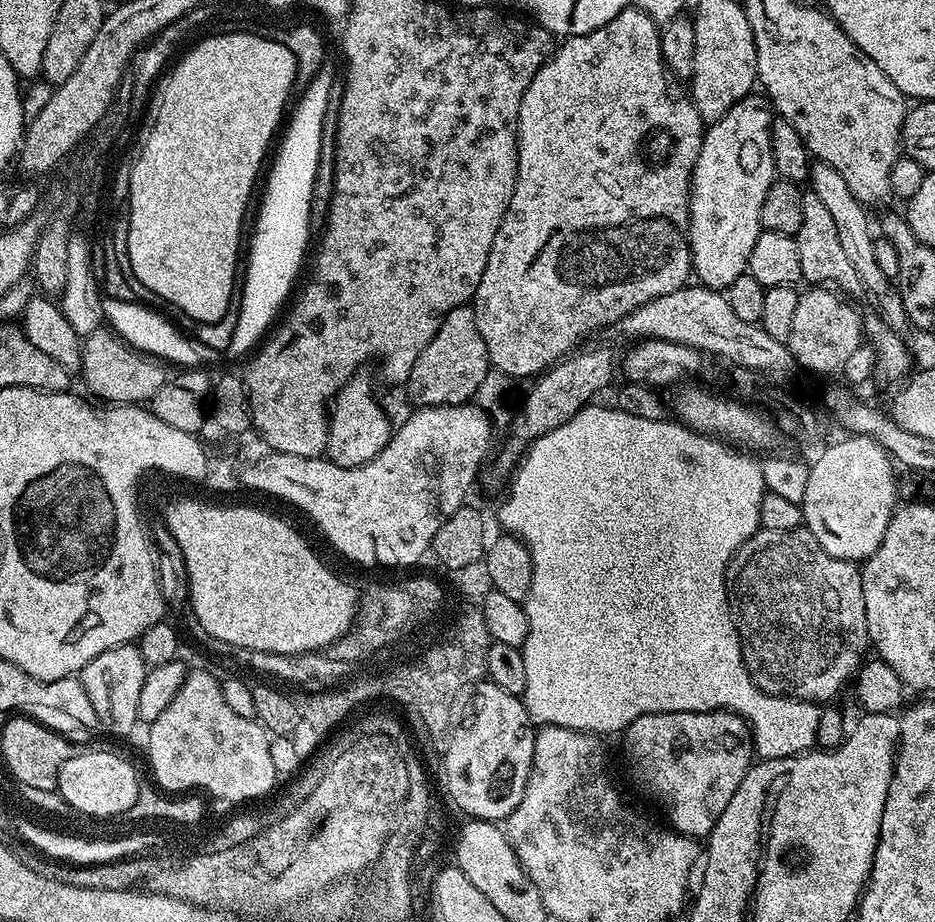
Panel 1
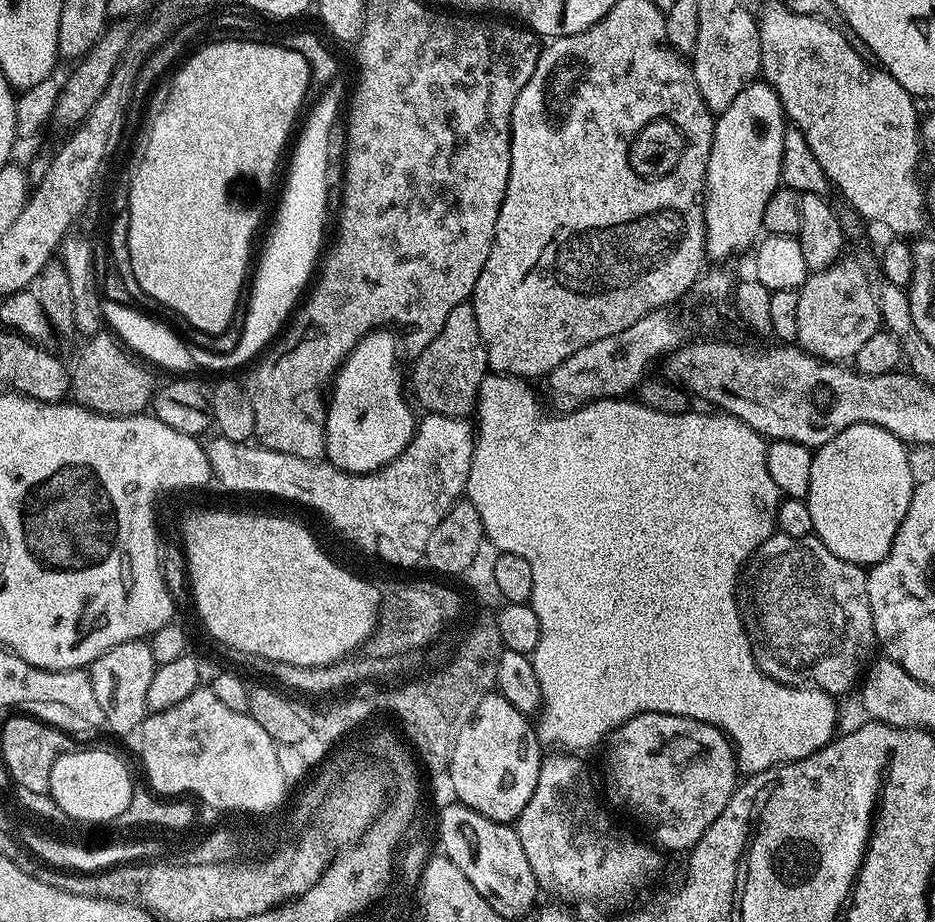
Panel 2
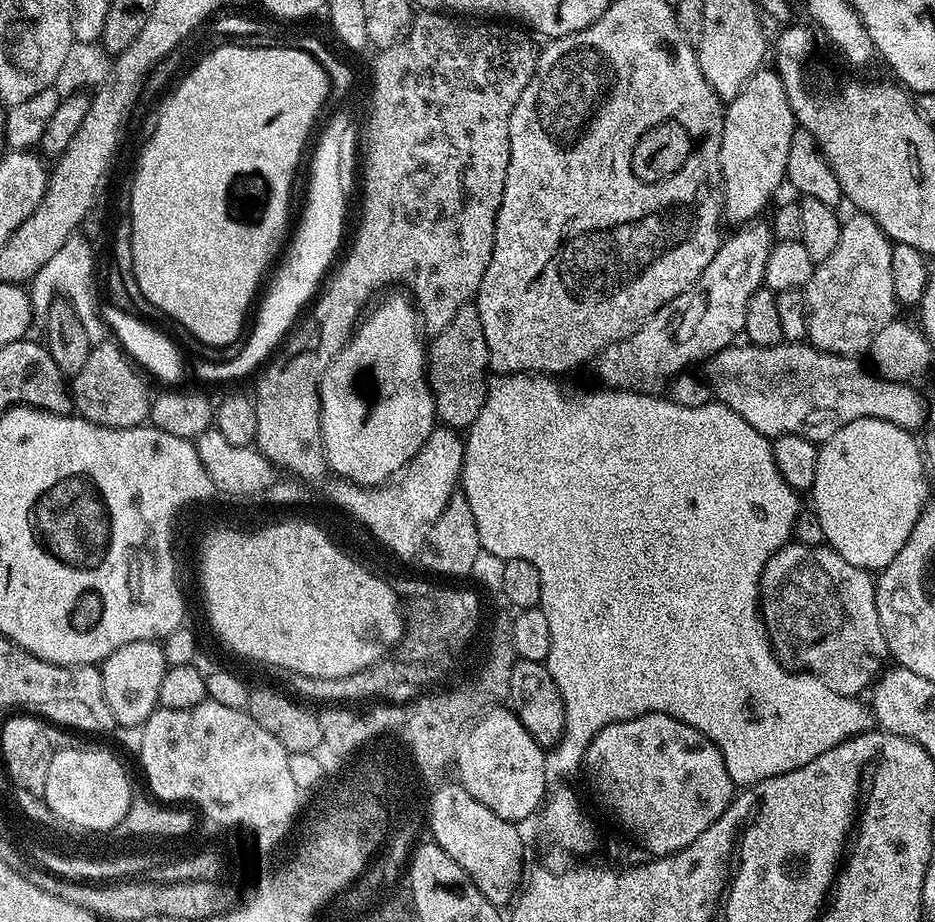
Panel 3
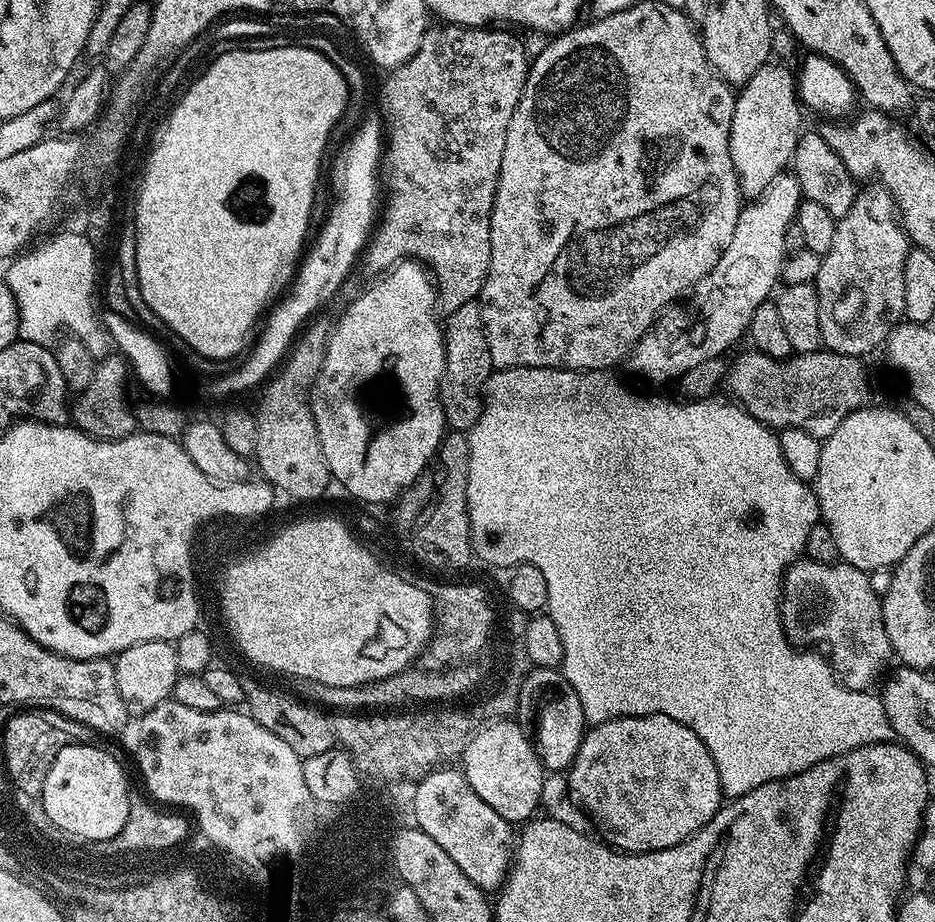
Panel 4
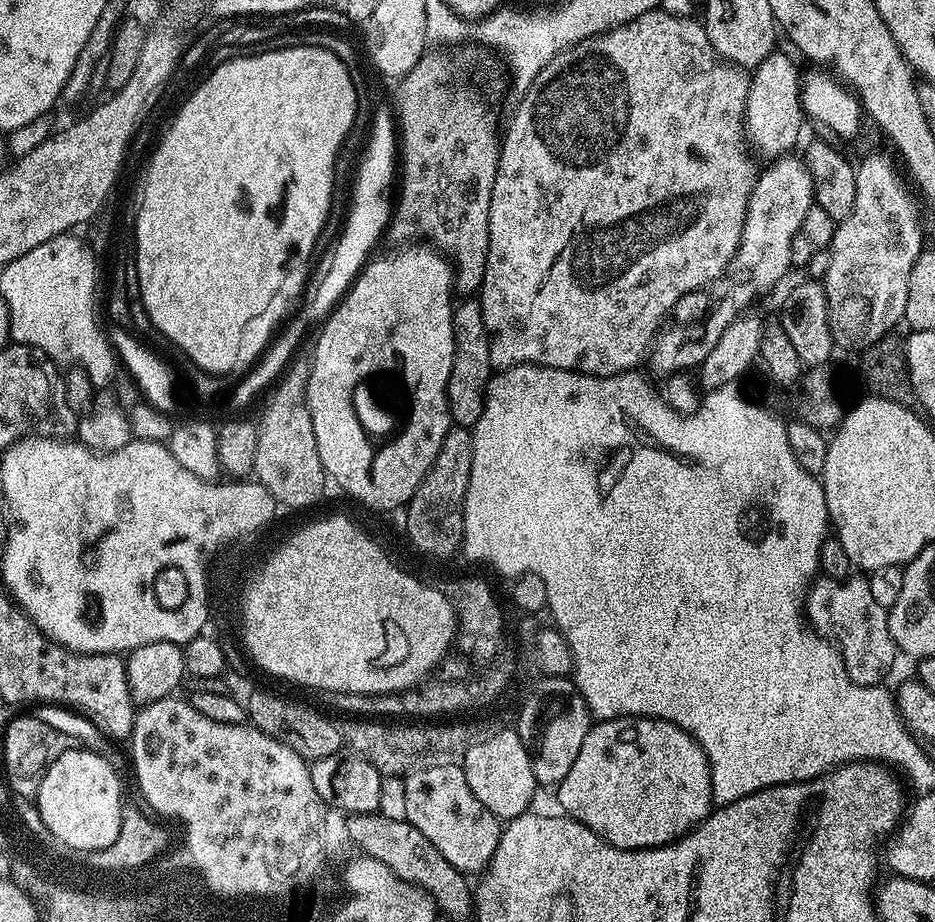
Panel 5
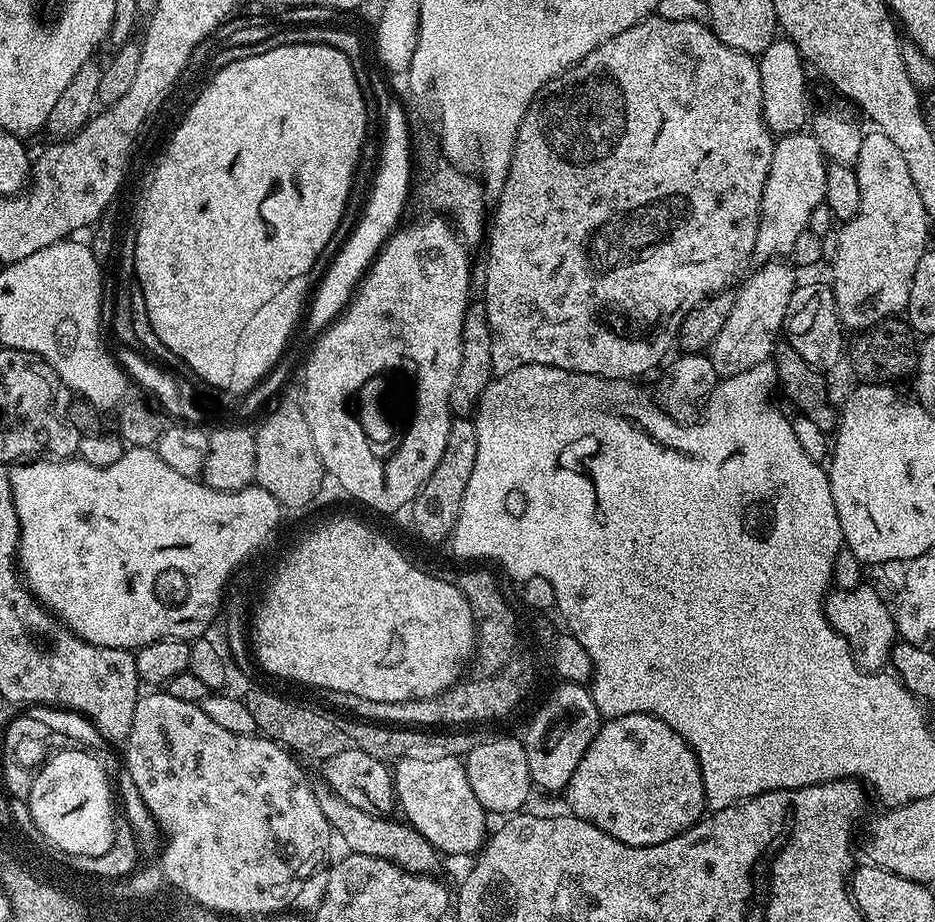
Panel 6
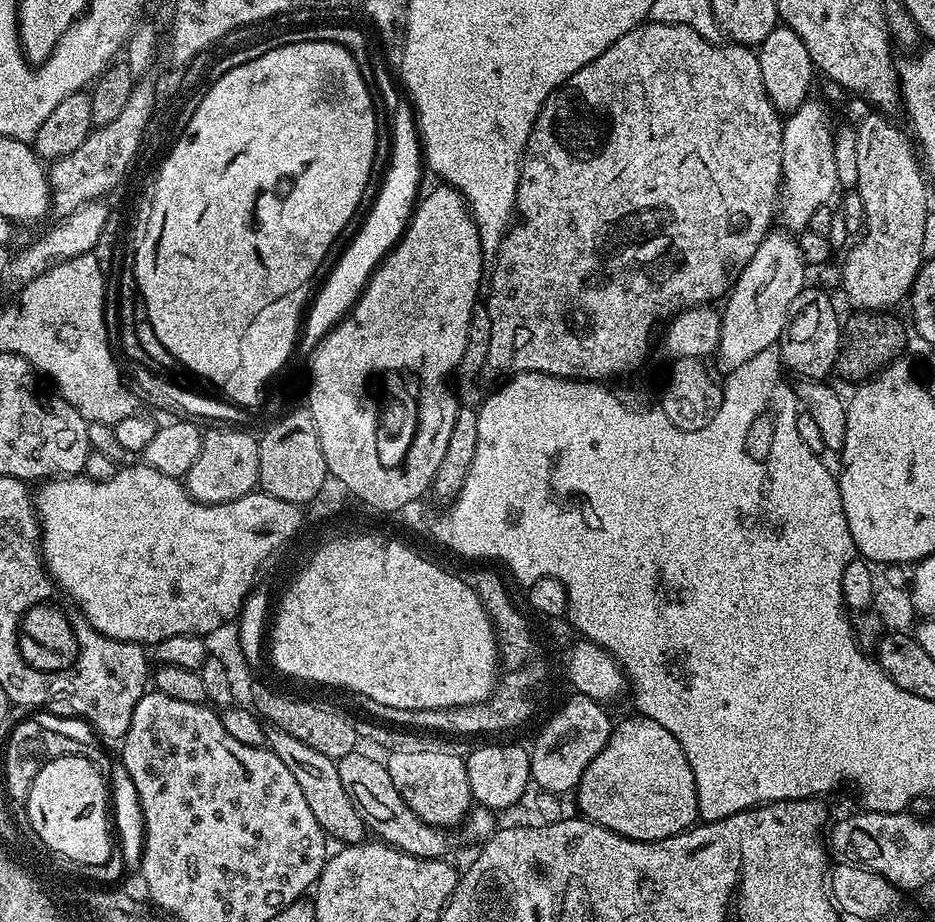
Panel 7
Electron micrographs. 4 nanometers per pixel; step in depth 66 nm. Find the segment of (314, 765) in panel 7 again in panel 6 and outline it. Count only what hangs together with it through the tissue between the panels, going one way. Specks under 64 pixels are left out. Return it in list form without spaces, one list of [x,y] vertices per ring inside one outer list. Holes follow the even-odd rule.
[[[325,782],[313,783],[312,789],[318,798],[318,806],[322,806],[322,814],[326,814],[326,822],[330,822],[333,833],[345,844],[347,851],[352,854],[377,856],[383,860],[394,862],[399,868],[408,872],[421,874],[439,873],[441,853],[437,852],[431,842],[422,834],[418,834],[407,822],[392,821],[392,818],[375,816],[366,813],[355,806],[350,806],[346,798],[332,792],[331,786]]]

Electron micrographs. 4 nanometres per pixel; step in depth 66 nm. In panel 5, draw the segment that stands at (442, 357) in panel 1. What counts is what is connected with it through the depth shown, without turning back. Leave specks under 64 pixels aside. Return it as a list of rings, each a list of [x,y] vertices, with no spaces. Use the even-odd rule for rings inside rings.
[[[464,298],[455,305],[454,322],[454,366],[450,370],[448,383],[448,414],[453,425],[471,429],[478,422],[484,405],[484,387],[494,375],[490,362],[490,342],[486,322],[482,318],[482,306],[479,299]]]

